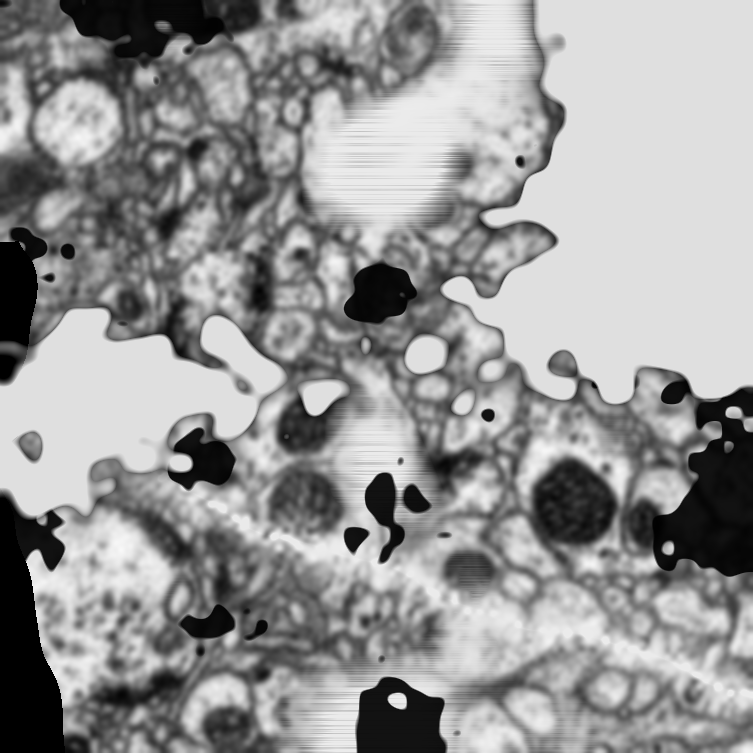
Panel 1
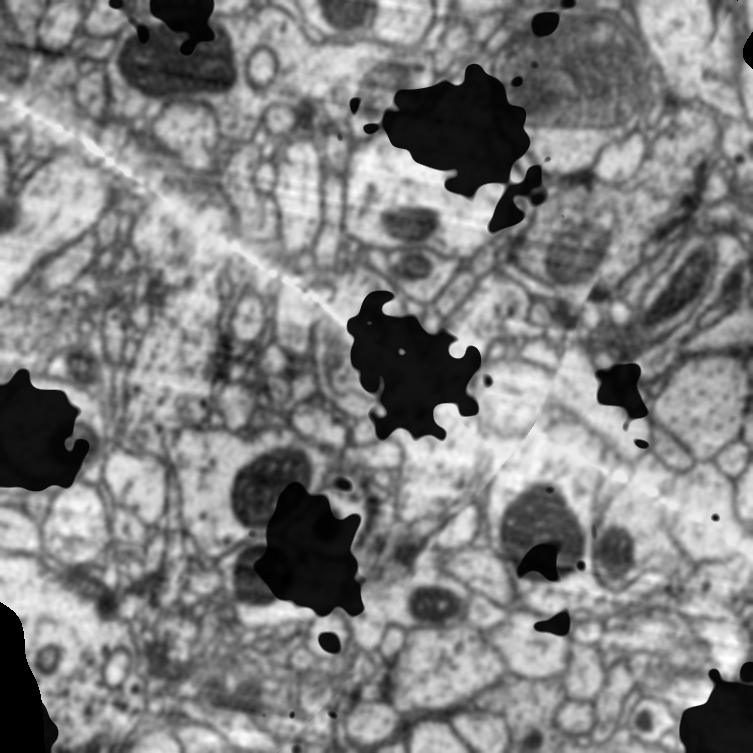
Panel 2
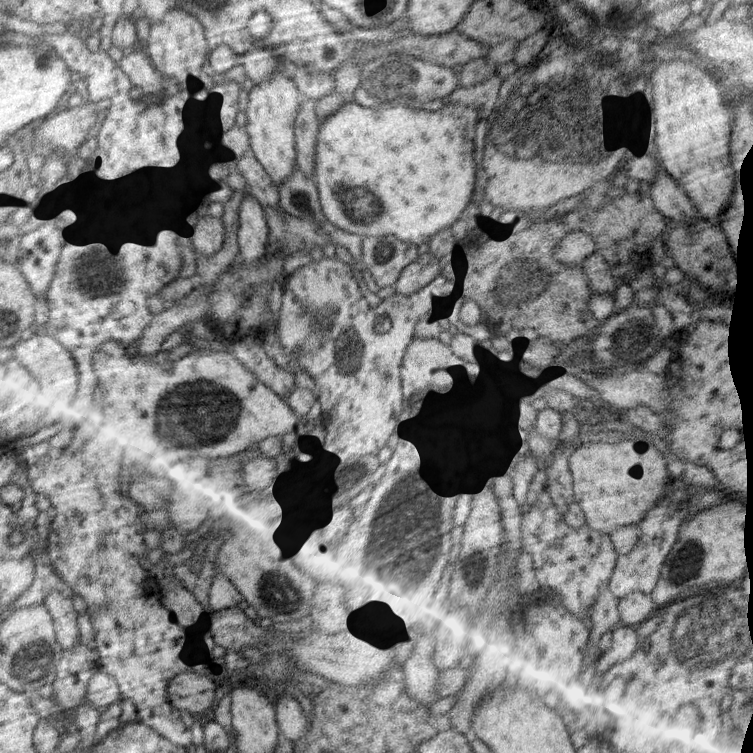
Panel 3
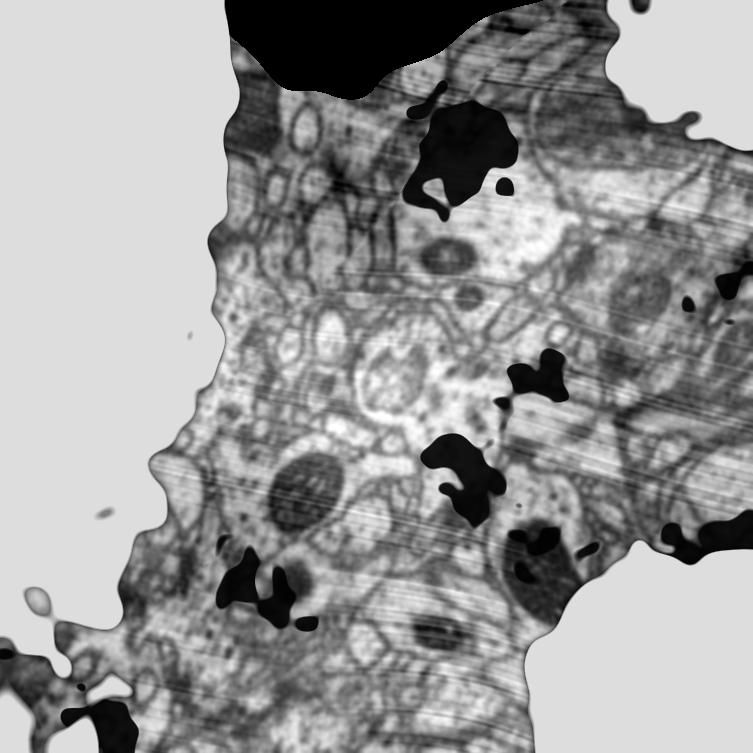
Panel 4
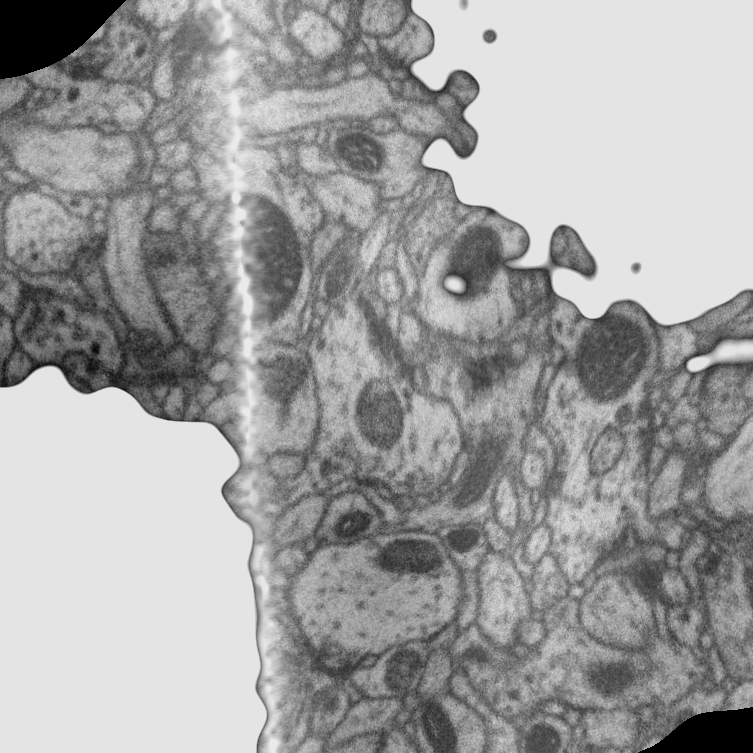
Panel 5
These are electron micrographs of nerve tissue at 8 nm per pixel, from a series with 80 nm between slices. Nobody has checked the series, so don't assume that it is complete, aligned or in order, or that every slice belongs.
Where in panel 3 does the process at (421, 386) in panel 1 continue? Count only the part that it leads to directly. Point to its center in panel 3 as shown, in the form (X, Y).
(216, 407)

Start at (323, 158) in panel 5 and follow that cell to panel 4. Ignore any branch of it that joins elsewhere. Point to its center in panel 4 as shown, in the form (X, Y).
(490, 641)

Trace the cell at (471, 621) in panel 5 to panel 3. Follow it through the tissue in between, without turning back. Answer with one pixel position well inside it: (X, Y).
(306, 125)

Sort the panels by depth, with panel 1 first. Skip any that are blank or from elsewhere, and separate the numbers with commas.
1, 2, 4, 3, 5

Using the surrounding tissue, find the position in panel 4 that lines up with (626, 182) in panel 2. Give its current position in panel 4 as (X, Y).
(694, 226)

